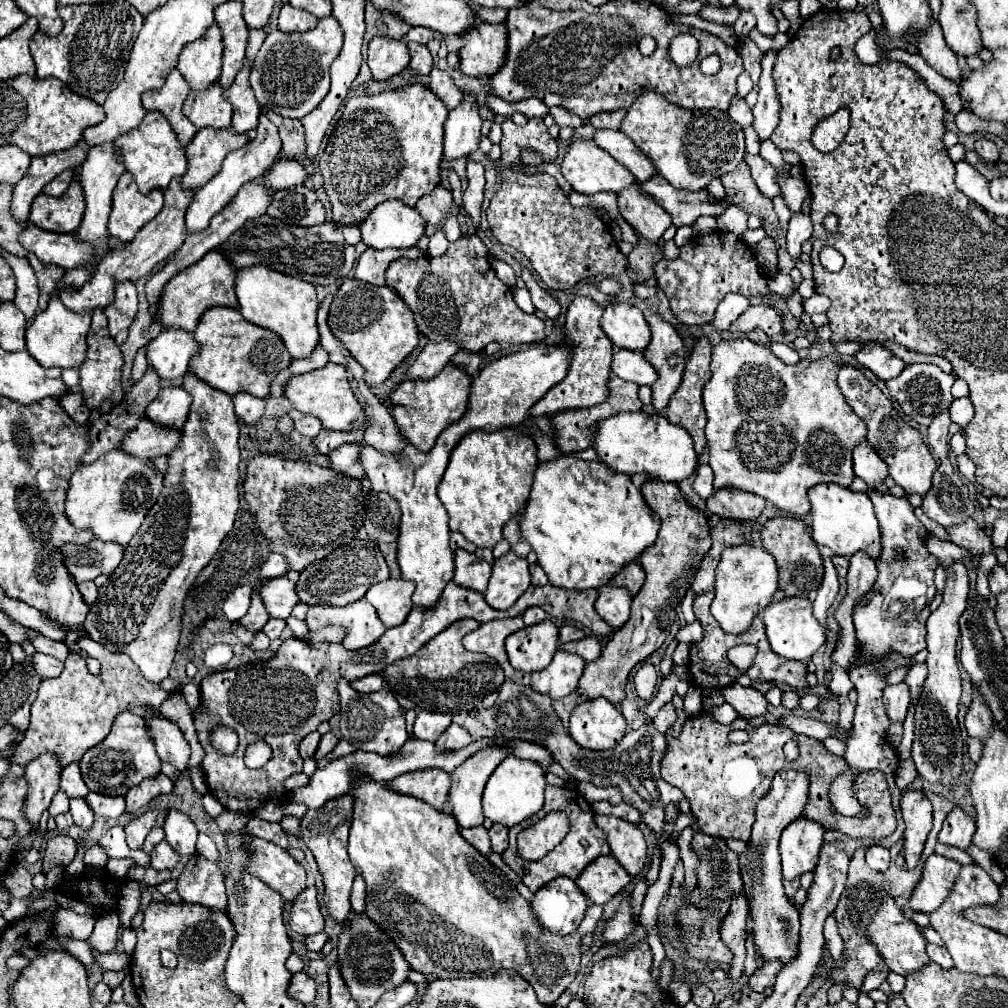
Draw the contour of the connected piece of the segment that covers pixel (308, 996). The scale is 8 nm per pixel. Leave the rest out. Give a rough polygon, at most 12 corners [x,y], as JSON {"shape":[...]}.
{"shape":[[306,971],[294,973],[288,995],[312,1003],[316,983]]}

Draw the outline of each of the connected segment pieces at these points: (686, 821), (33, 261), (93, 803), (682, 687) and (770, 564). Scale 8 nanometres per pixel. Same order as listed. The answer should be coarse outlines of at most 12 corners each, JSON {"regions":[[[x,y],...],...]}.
{"regions":[[[679,810],[675,829],[669,841],[674,843],[682,830],[691,826],[695,818],[691,813]],[[32,253],[32,265],[38,289],[40,309],[46,309],[50,293],[64,277],[64,269],[40,263]],[[88,793],[84,801],[100,817],[120,817],[124,797]],[[674,675],[662,679],[662,685],[644,709],[654,719],[664,703],[674,695],[686,697],[690,683]],[[754,545],[726,547],[710,613],[742,633],[772,603],[776,563]]]}

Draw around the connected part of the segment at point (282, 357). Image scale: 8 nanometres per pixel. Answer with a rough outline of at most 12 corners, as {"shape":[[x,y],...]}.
{"shape":[[208,309],[190,371],[258,399],[292,361],[276,333]]}

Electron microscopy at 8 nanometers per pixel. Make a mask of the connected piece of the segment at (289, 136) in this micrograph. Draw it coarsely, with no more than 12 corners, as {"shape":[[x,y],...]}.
{"shape":[[266,113],[280,129],[282,151],[302,155],[304,135],[298,119]]}

